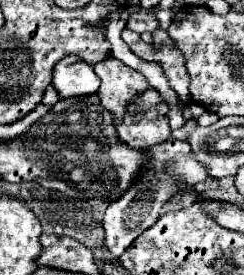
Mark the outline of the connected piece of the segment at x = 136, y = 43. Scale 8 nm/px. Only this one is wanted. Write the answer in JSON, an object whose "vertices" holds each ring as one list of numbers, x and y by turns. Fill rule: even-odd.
{"vertices":[[123,29,121,37,123,37,123,41,129,45,129,49,137,57,141,57,143,61,159,63,163,67,163,73,167,75,171,89,177,93,177,97,183,103,191,101,191,97,189,97,189,75,187,75,187,67,185,67,185,55,177,47,147,45,147,43,143,43,139,39,139,35,135,35,129,29]]}

